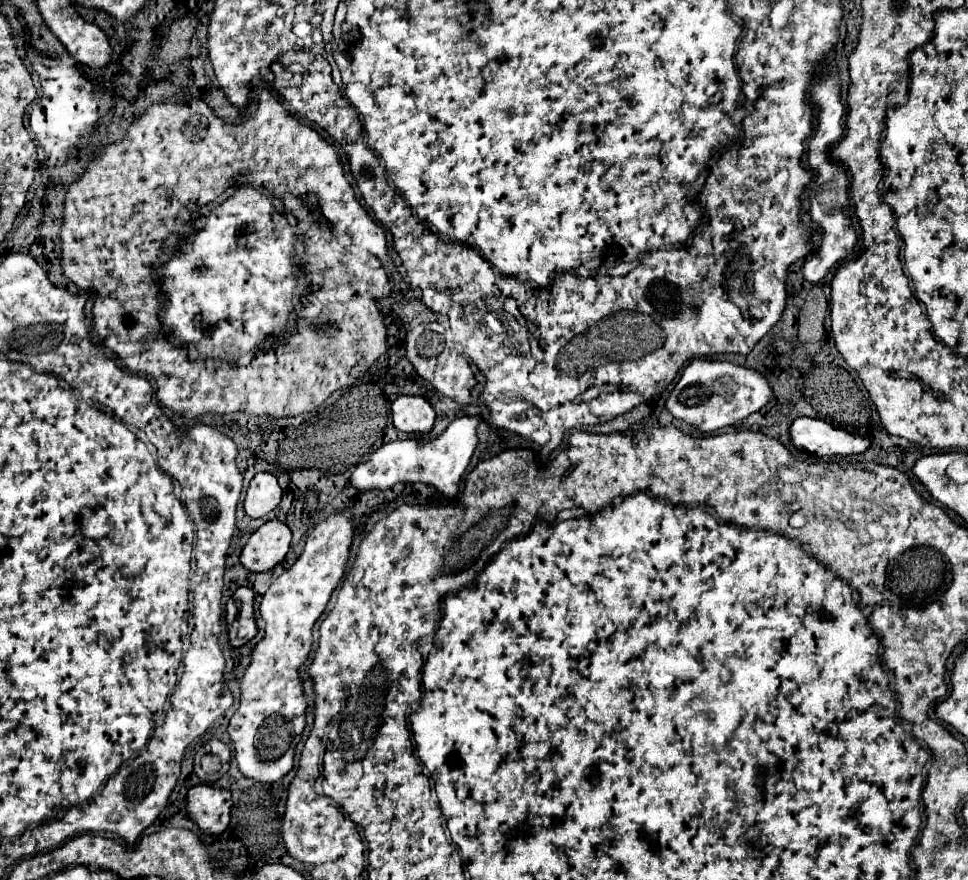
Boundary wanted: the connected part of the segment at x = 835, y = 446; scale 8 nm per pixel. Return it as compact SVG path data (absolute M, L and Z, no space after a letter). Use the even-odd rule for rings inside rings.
M797 417L789 427L791 443L811 455L855 455L869 447L869 439L835 429L829 423L813 417Z

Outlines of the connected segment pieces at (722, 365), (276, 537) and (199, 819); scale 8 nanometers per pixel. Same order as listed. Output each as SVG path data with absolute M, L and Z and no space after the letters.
M693 359L685 369L677 385L673 387L665 407L667 411L683 421L693 425L699 431L711 433L715 429L733 425L747 415L759 411L771 399L771 389L767 379L753 371L727 361L709 361L709 359Z
M267 521L247 541L241 551L241 565L249 571L269 571L281 563L289 551L291 531L281 521Z
M197 785L187 793L187 817L207 835L219 835L229 825L231 793L227 789Z

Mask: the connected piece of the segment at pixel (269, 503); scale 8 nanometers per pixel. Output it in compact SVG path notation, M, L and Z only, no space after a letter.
M257 473L247 489L245 497L245 513L253 519L265 517L271 513L281 501L281 487L277 477L271 473Z

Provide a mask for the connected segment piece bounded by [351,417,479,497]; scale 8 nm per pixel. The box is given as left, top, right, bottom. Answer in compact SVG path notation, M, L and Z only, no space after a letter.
M457 417L439 437L433 441L393 441L381 445L367 461L359 463L351 475L351 485L365 493L365 491L385 491L397 483L425 483L441 491L445 497L455 497L463 479L463 473L471 461L471 455L477 447L475 429L479 425L477 417Z

